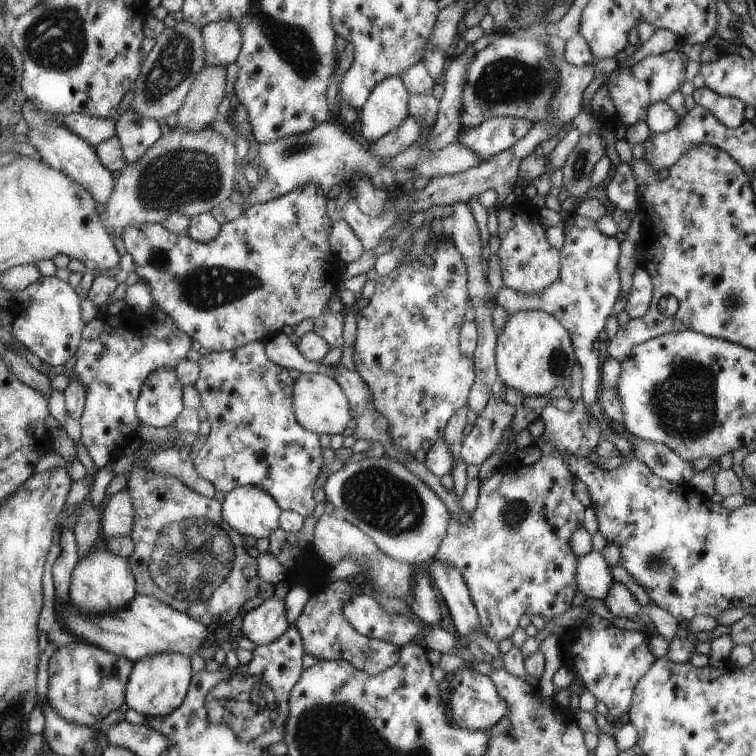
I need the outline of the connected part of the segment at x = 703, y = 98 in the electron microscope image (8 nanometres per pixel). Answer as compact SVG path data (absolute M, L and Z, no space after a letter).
M705 85L693 89L692 97L695 105L708 110L727 128L735 128L745 122L743 120L745 104L736 98L717 95Z

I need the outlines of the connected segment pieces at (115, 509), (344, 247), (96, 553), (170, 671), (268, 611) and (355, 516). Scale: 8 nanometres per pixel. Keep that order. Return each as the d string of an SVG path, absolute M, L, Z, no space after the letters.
M126 486L109 497L102 510L102 532L106 538L127 535L132 525L132 504Z
M343 219L333 223L332 229L328 232L328 245L344 266L357 260L365 251L355 233Z
M109 546L94 548L83 557L72 572L70 600L84 615L104 615L116 613L136 596L135 576L128 565L128 559L115 554Z
M157 653L133 663L132 674L125 691L125 702L128 708L145 718L165 716L184 701L189 684L191 684L189 657L179 653Z
M282 600L262 601L255 609L247 611L241 621L240 634L257 645L275 641L288 628Z
M385 454L380 458L364 458L358 462L347 462L337 472L331 473L322 485L325 501L331 502L340 518L363 531L389 558L417 566L433 560L439 542L447 528L448 509L444 501L420 478L405 466Z

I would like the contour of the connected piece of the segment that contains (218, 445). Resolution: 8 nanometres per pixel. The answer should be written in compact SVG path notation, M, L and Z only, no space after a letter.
M251 341L243 346L231 349L228 351L211 351L201 355L198 360L198 372L197 380L194 382L194 387L198 390L200 396L200 406L206 410L206 420L209 422L209 432L205 435L205 442L201 444L200 448L195 449L196 458L192 460L193 466L197 471L197 474L201 478L204 478L208 483L213 485L214 490L220 490L223 493L228 493L231 489L236 489L238 486L256 486L261 490L268 491L270 495L275 499L277 506L282 511L295 511L302 517L311 515L313 512L313 506L315 506L315 500L313 500L313 488L315 488L315 478L319 474L319 468L323 464L323 458L321 458L321 446L317 442L317 434L311 430L307 430L302 427L300 423L296 421L295 411L292 407L292 390L294 389L294 380L289 377L286 368L277 366L267 358L264 350L264 343L262 341Z

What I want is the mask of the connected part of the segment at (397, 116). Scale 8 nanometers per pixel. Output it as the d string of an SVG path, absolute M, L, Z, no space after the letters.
M397 75L378 82L359 108L361 136L368 143L396 129L408 114L408 89Z

